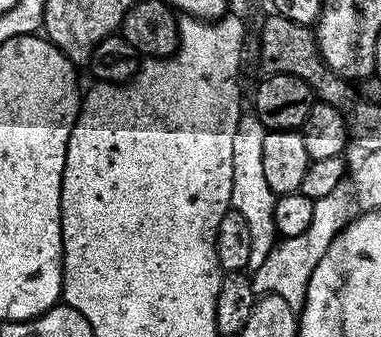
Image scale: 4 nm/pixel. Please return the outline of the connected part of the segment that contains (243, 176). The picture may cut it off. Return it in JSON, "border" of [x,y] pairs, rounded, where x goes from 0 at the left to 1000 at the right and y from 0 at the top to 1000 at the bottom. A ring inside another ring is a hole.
{"border":[[[669,338],[633,341],[614,386],[614,540],[609,543],[606,626],[635,635],[656,668],[656,777],[654,798],[688,786],[709,742],[727,724],[730,703],[719,671],[719,611],[727,576],[698,543],[698,513],[688,504],[688,445],[706,383]]]}

